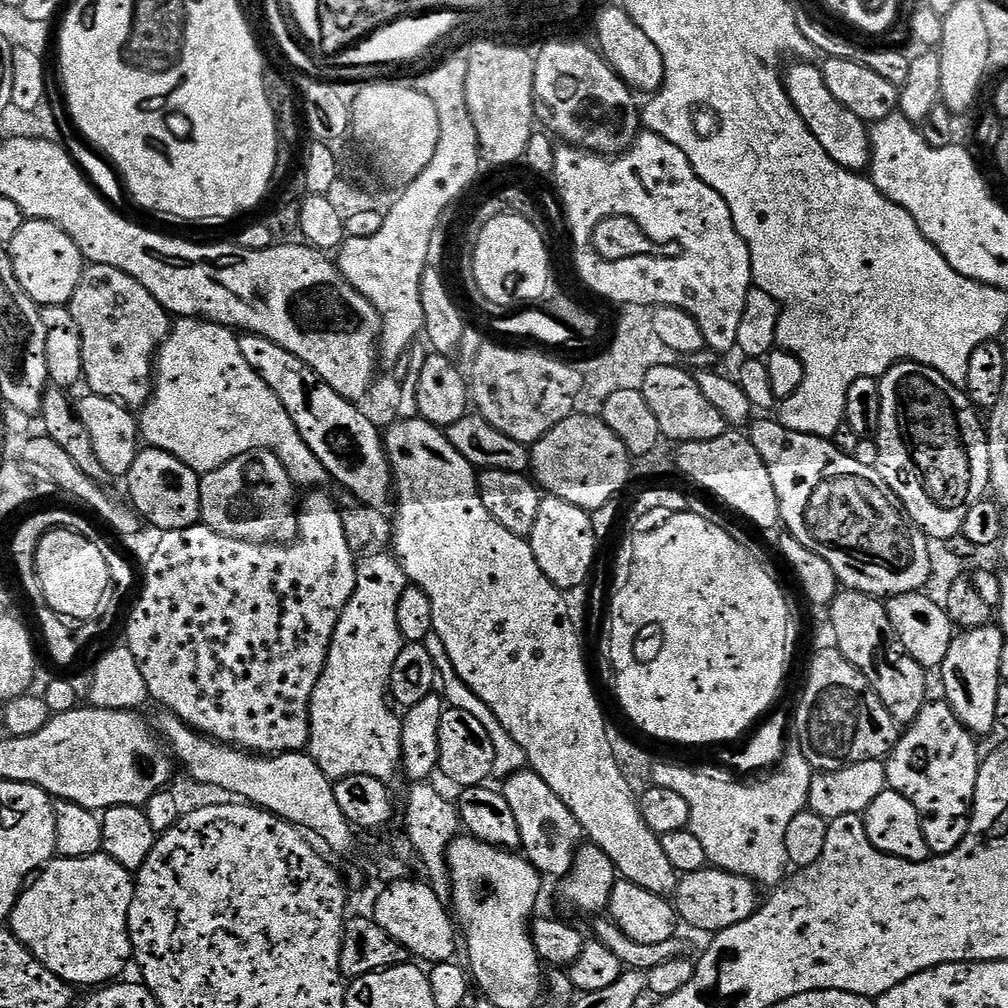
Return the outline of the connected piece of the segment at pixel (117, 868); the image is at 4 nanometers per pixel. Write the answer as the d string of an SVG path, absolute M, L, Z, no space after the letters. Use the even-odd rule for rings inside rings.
M106 855L53 859L44 865L39 875L16 899L10 917L10 931L65 985L107 985L123 977L120 975L123 974L124 967L128 960L130 964L134 956L132 938L128 934L128 915L135 889L133 873Z

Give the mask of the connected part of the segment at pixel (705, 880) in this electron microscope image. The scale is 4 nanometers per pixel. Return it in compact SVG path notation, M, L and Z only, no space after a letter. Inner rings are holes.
M709 867L703 872L686 872L679 877L674 893L674 911L681 925L689 924L700 932L712 934L726 930L757 910L757 885L746 876L727 872L724 868Z

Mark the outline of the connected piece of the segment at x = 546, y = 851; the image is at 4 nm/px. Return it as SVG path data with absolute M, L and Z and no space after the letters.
M525 768L511 774L503 781L502 791L516 816L522 842L522 850L530 864L543 875L563 878L572 870L575 855L584 833L581 824L570 809L538 772Z

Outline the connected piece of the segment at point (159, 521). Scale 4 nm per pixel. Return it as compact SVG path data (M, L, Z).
M168 452L165 456L148 456L144 468L140 468L140 464L134 465L136 472L128 472L132 475L132 484L126 488L126 496L128 500L136 496L131 507L140 504L140 508L156 520L155 529L160 532L182 530L200 520L200 476L197 473Z

